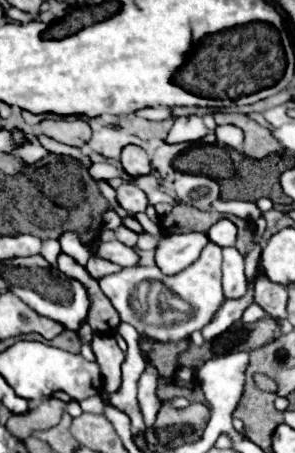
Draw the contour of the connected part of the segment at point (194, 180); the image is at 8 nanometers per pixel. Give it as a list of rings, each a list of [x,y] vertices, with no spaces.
[[[177,172],[175,176],[177,178],[173,182],[173,190],[183,204],[193,206],[197,210],[211,210],[209,204],[219,198],[219,186],[215,180],[203,174],[185,174],[185,172]]]

